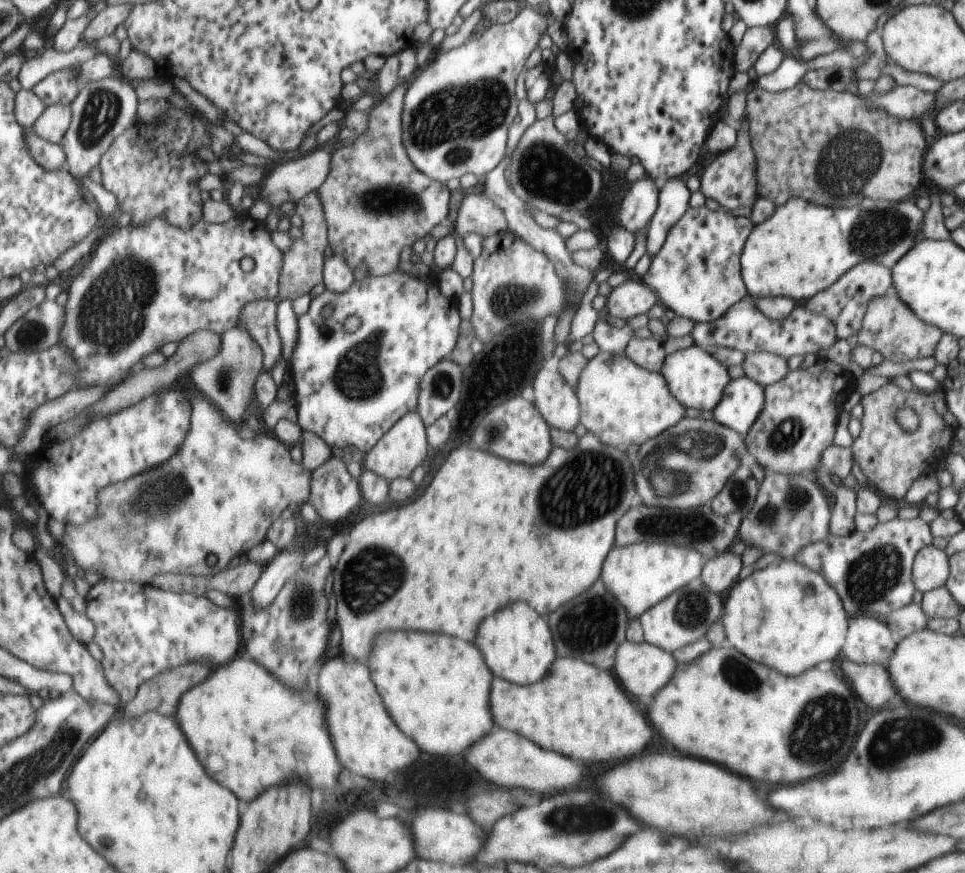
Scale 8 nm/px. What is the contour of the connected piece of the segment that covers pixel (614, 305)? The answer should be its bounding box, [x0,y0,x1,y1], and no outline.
[603,280,657,318]

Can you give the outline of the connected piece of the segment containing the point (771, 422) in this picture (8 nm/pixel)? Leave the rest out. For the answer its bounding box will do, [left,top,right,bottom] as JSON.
[745,359,849,474]

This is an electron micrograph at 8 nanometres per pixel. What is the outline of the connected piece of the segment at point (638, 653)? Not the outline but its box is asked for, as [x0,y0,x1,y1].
[613,640,676,708]

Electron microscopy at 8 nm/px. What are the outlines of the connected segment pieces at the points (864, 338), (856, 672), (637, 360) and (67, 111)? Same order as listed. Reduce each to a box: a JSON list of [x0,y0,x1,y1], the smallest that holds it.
[[856,294,942,364],[837,656,897,708],[623,335,666,373],[33,104,73,145]]

